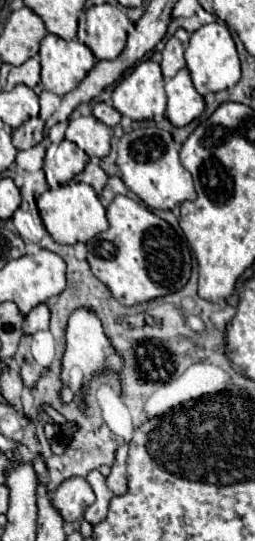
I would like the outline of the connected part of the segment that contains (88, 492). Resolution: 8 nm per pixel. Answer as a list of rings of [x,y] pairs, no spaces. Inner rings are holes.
[[[70,477],[56,489],[52,503],[66,521],[80,521],[84,511],[94,503],[94,491],[84,477]]]

